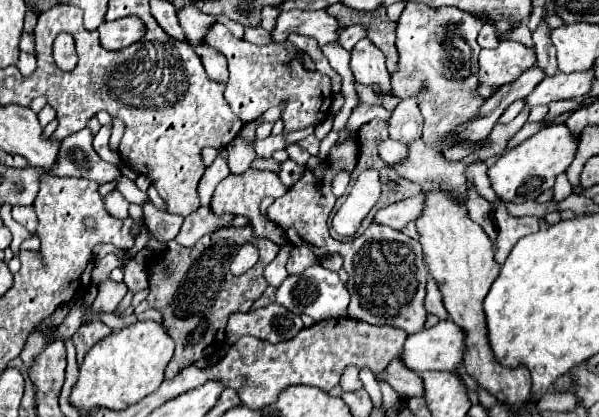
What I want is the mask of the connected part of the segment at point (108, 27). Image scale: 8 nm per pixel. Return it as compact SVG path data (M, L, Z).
M125 16L113 22L103 22L99 26L101 46L107 50L119 50L129 44L135 44L145 36L145 24L137 16Z

